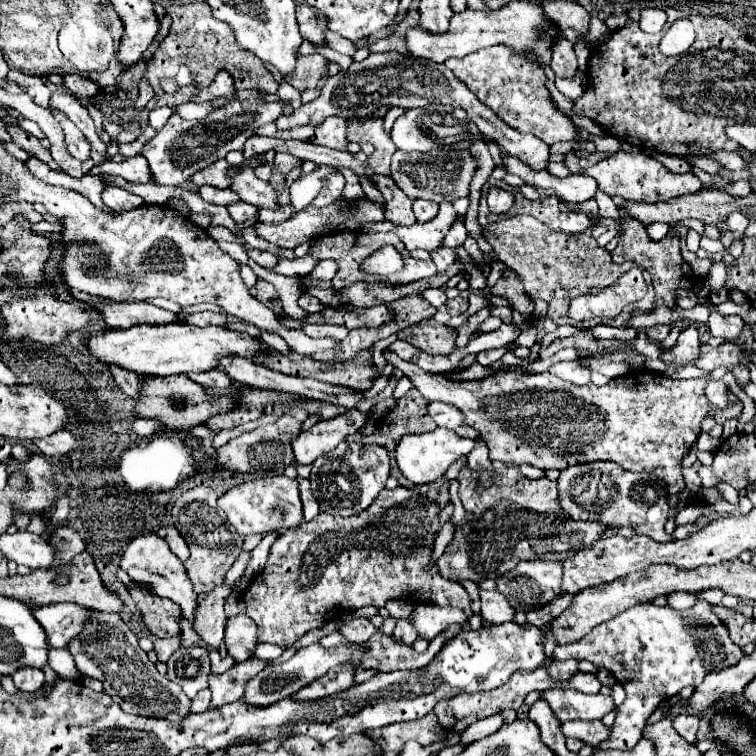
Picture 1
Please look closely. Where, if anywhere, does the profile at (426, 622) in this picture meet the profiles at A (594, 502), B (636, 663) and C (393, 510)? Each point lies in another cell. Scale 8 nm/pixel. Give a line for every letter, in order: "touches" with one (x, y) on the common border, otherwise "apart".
A: apart
B: apart
C: touches (439, 606)

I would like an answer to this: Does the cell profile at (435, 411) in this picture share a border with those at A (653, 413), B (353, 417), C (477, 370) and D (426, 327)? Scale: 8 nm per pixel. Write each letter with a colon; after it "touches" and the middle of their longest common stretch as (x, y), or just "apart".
A: touches (451, 404)
B: apart
C: apart
D: apart

